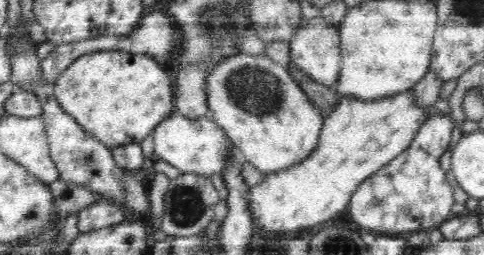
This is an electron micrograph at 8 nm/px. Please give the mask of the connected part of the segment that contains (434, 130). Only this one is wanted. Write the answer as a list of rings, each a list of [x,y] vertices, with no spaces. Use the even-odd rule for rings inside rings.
[[[447,114],[434,115],[424,121],[413,138],[415,146],[440,158],[450,144],[450,135],[454,128],[453,119]]]

